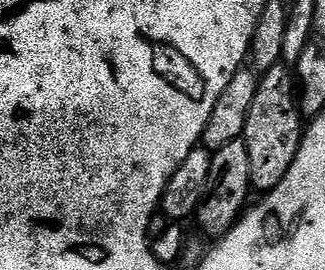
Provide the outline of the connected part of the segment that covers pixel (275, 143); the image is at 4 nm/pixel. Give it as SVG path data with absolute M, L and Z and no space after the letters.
M279 63L261 73L256 99L252 102L252 110L248 110L248 126L244 126L242 135L248 146L250 182L257 191L259 188L259 193L265 194L280 186L280 182L284 182L284 174L292 170L292 162L296 162L304 131L304 117L298 108L298 94L295 73L287 65Z

